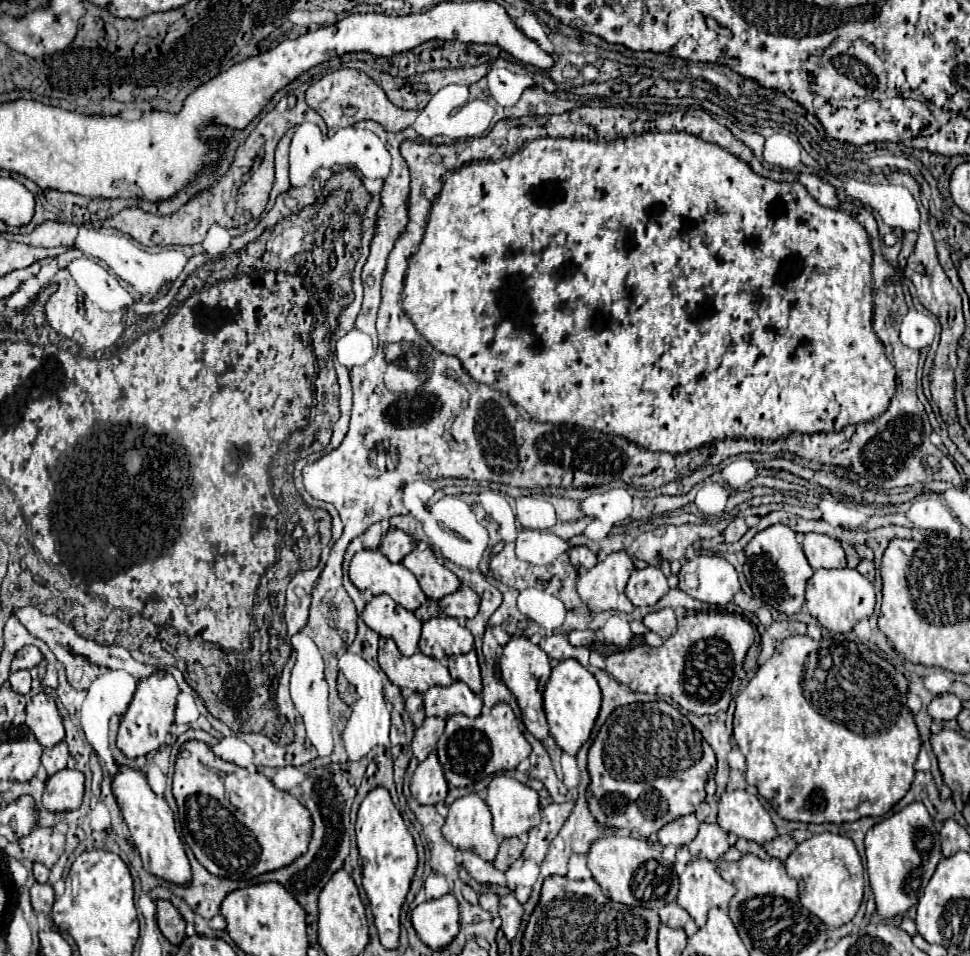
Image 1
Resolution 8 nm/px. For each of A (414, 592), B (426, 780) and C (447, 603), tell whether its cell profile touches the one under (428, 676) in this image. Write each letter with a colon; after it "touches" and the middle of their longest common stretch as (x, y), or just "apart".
A: apart
B: apart
C: apart

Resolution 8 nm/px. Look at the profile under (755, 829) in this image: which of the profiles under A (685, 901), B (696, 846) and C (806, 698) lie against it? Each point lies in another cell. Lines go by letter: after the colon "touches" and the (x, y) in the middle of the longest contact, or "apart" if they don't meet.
A: apart
B: touches (721, 827)
C: touches (758, 795)

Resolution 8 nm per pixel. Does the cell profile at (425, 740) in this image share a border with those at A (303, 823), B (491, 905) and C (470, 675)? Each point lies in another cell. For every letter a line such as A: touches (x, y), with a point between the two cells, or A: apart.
A: apart
B: apart
C: apart

